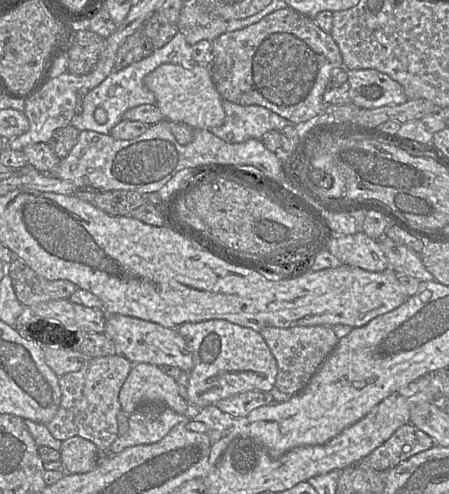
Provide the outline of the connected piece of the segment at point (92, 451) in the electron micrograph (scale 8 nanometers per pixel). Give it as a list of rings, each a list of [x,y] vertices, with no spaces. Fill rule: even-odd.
[[[79,436],[64,440],[59,451],[60,460],[70,474],[87,473],[99,463],[100,452],[97,446]]]

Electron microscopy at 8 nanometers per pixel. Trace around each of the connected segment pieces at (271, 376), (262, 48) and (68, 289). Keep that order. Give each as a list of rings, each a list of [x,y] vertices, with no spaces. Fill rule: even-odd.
[[[224,319],[185,322],[177,326],[177,331],[185,339],[193,357],[188,382],[188,402],[192,407],[202,409],[242,392],[271,392],[275,387],[278,363],[260,332]]]
[[[290,7],[276,10],[243,29],[225,32],[212,42],[210,72],[221,97],[242,106],[265,107],[296,126],[305,126],[325,110],[323,94],[331,76],[341,69],[343,58],[331,34]]]
[[[20,258],[9,263],[9,276],[17,299],[25,307],[51,300],[69,299],[79,287],[69,280],[47,280]]]

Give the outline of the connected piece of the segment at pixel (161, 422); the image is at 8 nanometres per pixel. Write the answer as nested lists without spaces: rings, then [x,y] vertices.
[[[144,404],[129,415],[129,428],[111,445],[110,453],[118,454],[126,448],[154,444],[162,440],[186,416],[160,404]]]

